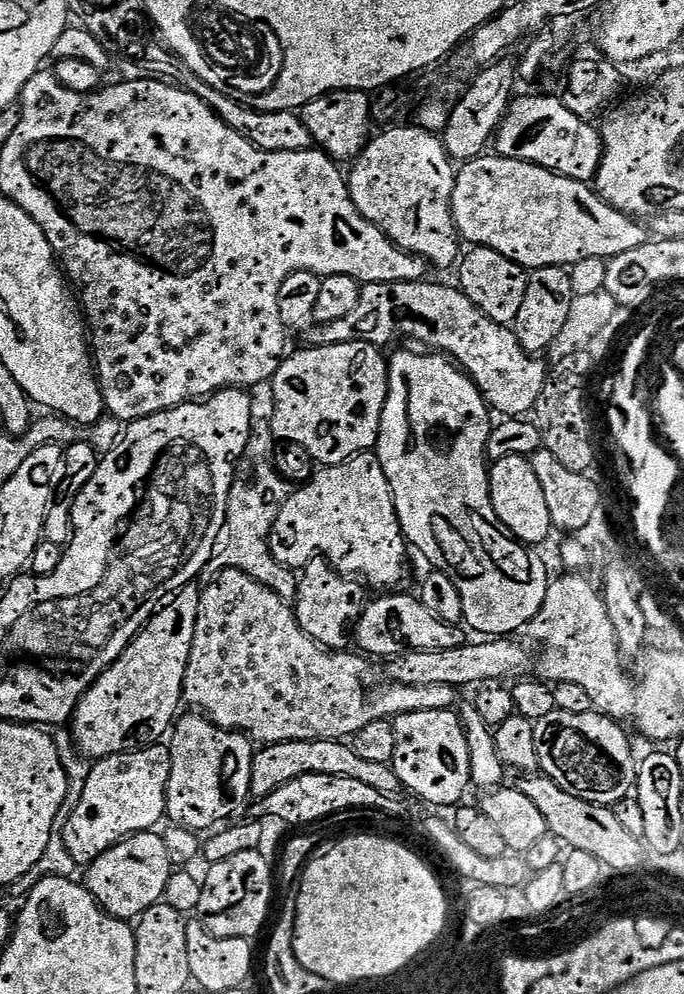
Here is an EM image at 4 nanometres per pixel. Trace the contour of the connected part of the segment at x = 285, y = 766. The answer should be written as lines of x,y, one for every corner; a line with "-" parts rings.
307,740
306,742
278,742
277,744
263,745
252,757
251,795
256,798
269,796
274,790
278,790
278,786
286,786
286,782
306,774
334,774
346,778
358,778
358,782
366,782
366,786
374,786
374,790
378,790
383,796
395,797
396,791
401,791
402,788
400,779
394,774
391,764
370,762
367,758
360,757
352,748
351,743
343,740

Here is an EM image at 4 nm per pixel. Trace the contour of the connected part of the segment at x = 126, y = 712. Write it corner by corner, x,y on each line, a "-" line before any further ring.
199,583
188,584
175,593
163,607
153,612
144,630
133,638
130,646
126,646
124,653
105,672
97,676
95,682
89,686
88,693
78,702
76,713
70,721
70,729
72,728
77,746
86,755
92,756
93,761
103,760
104,757
119,752
131,752
141,746
151,746
169,735
181,711
179,708
182,708
186,666
194,642
194,626
198,618
201,591

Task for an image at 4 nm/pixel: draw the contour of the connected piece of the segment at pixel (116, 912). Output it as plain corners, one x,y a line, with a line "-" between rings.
159,831
139,832
127,836
102,854
93,864
87,865
86,887
104,911
120,920
135,921
150,906
164,899
166,882
174,865
166,850
166,842

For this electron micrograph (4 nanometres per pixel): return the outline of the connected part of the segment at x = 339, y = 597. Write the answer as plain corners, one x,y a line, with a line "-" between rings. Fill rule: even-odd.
317,558
299,569
294,611
298,626
323,648
344,650
349,647
354,622
359,620
366,603
366,588
359,579
340,575
327,560
-
349,640
349,644
348,644

